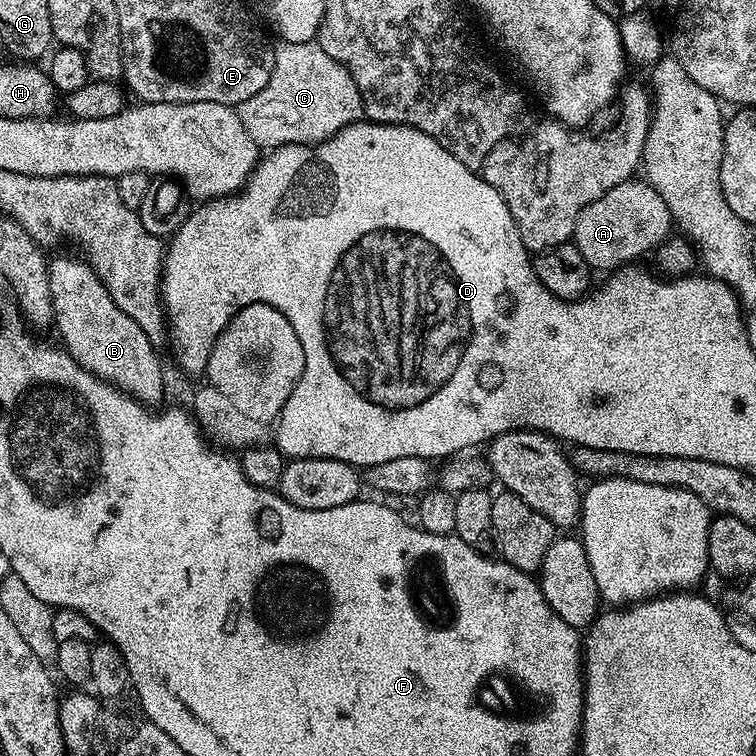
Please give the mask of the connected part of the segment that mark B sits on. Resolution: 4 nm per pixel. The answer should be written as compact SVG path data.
M60 256L53 259L48 266L50 274L50 294L52 295L52 315L54 328L60 331L62 347L90 374L94 374L99 380L105 380L108 384L119 388L128 396L133 396L137 402L145 406L156 406L164 396L164 368L160 365L161 353L146 338L146 333L130 314L122 314L118 310L118 302L110 298L110 290L98 278L98 274L88 264L87 260L76 256Z

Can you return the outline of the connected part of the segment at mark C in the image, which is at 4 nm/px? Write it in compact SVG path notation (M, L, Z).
M280 42L275 50L270 82L254 98L246 98L235 109L257 148L271 150L287 144L320 144L364 116L362 94L358 94L354 78L318 42Z

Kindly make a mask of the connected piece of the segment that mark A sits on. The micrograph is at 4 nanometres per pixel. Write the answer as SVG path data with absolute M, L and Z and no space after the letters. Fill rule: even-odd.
M633 178L618 182L618 186L606 190L598 202L590 202L590 206L578 214L571 243L576 245L592 269L615 270L639 261L639 256L646 255L648 251L649 255L673 232L674 221L666 202L662 202L662 194L658 194L647 180Z

